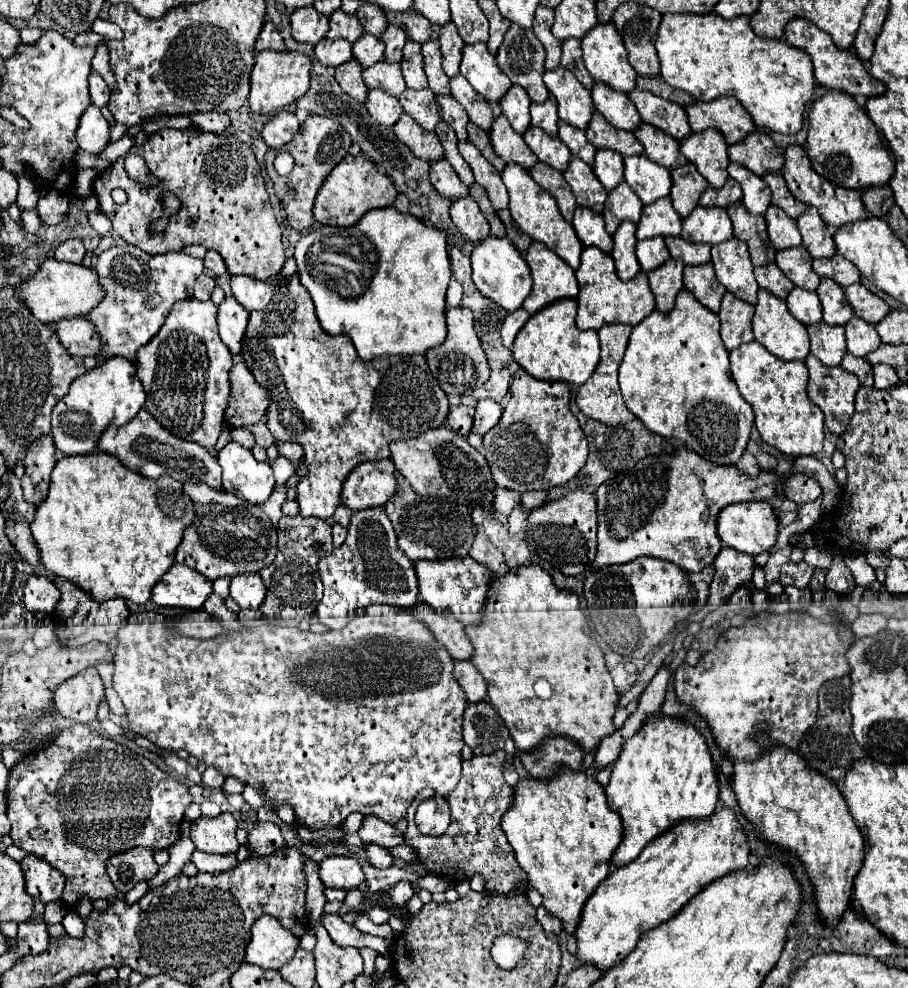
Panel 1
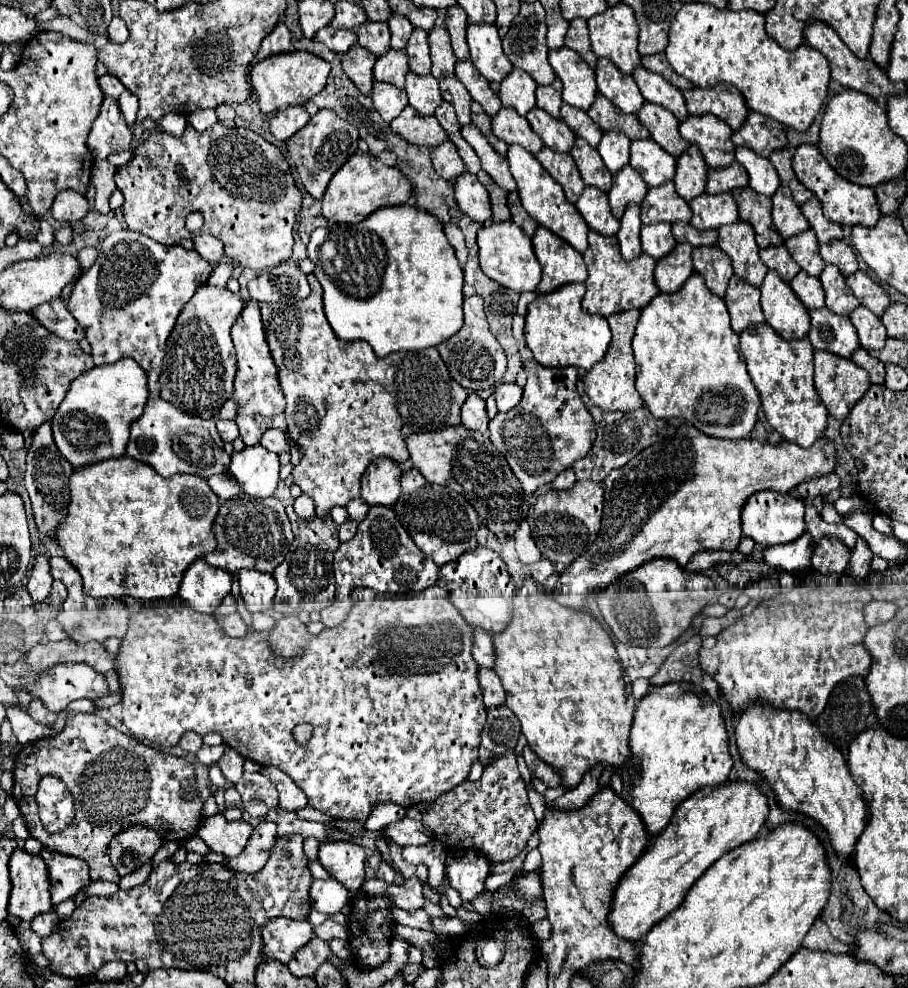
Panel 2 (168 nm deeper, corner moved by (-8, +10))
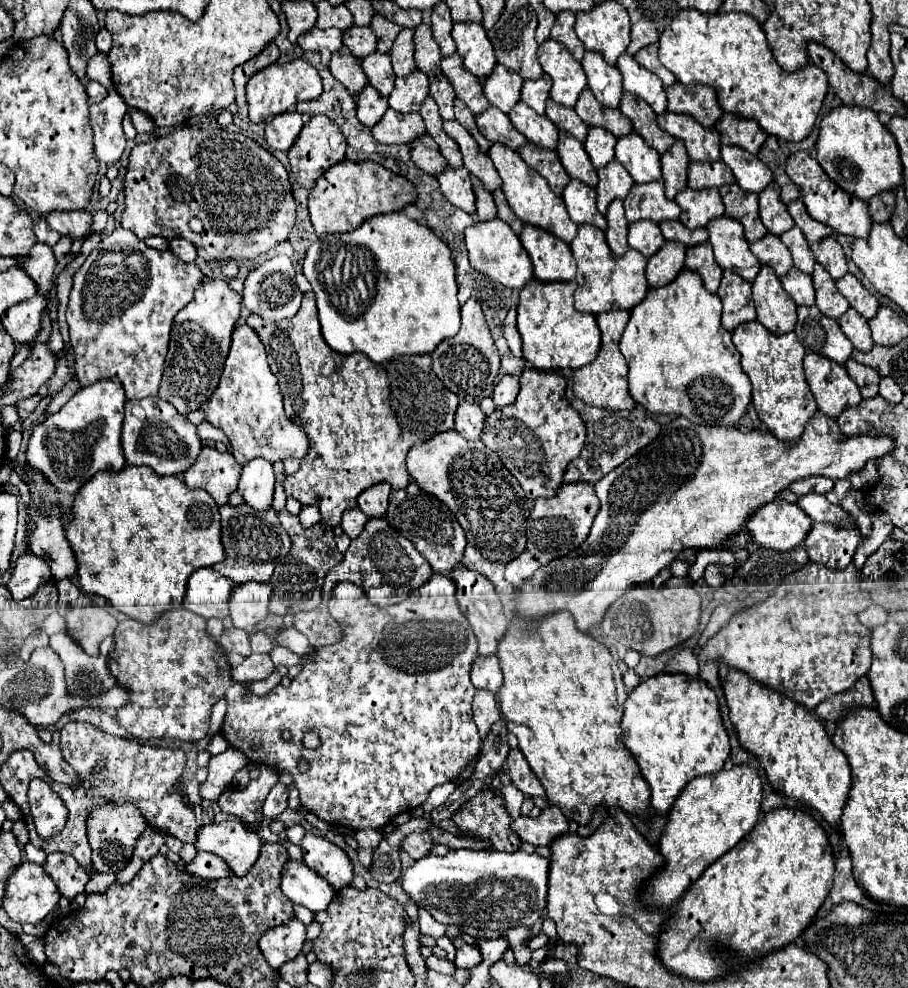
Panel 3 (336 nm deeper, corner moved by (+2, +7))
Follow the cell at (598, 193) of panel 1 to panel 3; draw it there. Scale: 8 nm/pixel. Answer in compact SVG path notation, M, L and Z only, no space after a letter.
M560 131L556 153L570 177L584 181L588 187L596 187L596 169L590 163L584 145L576 137L572 137L568 131Z

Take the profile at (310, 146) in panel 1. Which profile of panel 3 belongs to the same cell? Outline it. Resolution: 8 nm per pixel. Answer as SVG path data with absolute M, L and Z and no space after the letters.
M316 115L312 117L300 131L300 137L296 139L296 145L288 151L288 159L290 159L290 167L292 173L296 177L296 181L300 185L304 185L306 189L312 189L316 179L330 169L332 165L344 161L344 151L346 151L346 141L344 135L340 133L338 125L332 125L332 121L328 121L324 115Z

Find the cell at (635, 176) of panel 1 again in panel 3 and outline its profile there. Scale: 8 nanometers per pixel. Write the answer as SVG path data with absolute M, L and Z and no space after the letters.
M632 131L618 139L616 159L626 167L636 183L648 183L660 179L660 155L644 143L644 139Z

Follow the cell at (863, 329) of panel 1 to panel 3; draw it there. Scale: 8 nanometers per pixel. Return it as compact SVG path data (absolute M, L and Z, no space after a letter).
M848 309L840 319L840 329L844 331L844 335L852 341L854 349L858 351L870 351L874 341L870 337L870 327L868 327L868 321L856 311L856 309Z

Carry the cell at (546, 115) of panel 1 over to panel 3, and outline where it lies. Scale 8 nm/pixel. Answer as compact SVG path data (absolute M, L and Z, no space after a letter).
M544 73L540 79L524 81L522 91L520 91L520 101L524 101L536 113L544 115L544 107L546 107L548 95L550 95L550 77Z

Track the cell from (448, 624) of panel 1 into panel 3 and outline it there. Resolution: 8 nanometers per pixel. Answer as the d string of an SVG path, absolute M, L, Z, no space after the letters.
M478 657L476 665L472 665L472 683L476 689L484 689L496 695L502 687L502 671L498 665L498 657Z

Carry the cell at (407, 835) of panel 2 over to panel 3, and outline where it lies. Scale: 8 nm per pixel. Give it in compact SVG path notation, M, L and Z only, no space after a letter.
M412 833L404 839L402 849L406 849L412 859L420 859L420 857L426 857L434 845L436 843L430 837L430 833Z

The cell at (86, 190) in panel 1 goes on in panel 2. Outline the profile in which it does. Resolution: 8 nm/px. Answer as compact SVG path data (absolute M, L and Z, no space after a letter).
M106 96L102 102L102 108L100 108L100 114L98 114L96 122L92 124L92 130L88 136L88 148L94 156L94 160L106 160L106 156L112 152L130 150L132 132L126 124L122 112L118 112L118 116L114 116L114 108L116 108L116 100Z

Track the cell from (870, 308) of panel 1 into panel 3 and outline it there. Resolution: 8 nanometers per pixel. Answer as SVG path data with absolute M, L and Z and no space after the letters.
M846 273L842 279L838 279L836 287L848 299L850 307L854 307L864 319L872 319L876 315L878 311L876 297L852 273Z

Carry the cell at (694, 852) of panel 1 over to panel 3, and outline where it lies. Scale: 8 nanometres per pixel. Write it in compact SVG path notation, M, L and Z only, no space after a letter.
M746 763L692 779L670 809L670 821L660 839L660 849L666 865L664 869L660 869L660 873L656 873L656 877L646 883L642 901L648 907L666 909L676 899L680 899L708 865L712 865L718 857L730 851L742 837L752 831L760 815L760 803L760 775Z

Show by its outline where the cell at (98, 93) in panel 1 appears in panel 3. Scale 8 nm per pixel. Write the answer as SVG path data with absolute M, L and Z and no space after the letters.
M88 81L86 85L86 93L88 93L88 99L90 99L90 103L100 103L104 97L106 97L106 87L102 87L100 83L96 83L96 81Z

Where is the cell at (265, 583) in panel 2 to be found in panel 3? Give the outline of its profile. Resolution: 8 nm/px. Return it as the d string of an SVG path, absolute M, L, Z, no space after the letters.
M248 581L244 585L236 585L236 593L232 593L230 617L236 629L252 633L258 623L262 623L270 611L272 585L260 585L256 581Z

